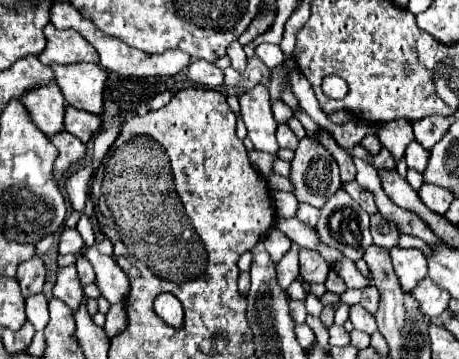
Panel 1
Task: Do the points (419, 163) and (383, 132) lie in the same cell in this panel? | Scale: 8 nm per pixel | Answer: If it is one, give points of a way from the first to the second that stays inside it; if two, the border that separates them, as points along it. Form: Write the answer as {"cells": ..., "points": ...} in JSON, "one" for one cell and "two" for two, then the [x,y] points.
{"cells":"two","points":[[404,157],[407,146],[415,139]]}

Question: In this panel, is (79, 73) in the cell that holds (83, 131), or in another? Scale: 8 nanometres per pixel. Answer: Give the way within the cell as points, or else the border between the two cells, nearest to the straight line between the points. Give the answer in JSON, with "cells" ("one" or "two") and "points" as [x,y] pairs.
{"cells":"two","points":[[66,105],[71,105],[75,108],[78,108],[79,110],[87,110],[87,112],[102,115]]}

